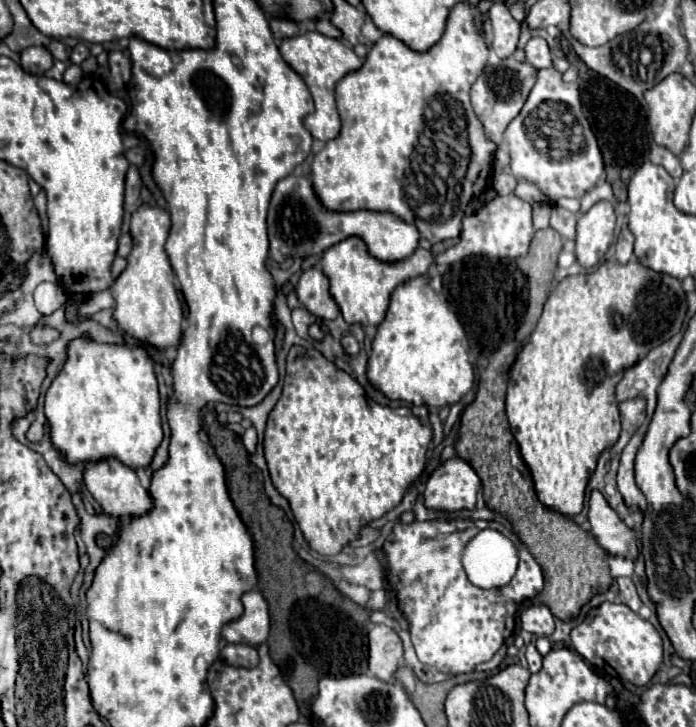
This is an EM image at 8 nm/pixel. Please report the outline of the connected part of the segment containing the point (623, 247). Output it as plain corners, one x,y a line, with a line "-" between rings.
625,226
617,238
615,244
615,256
619,264
627,264
633,258
633,234
629,232
629,228

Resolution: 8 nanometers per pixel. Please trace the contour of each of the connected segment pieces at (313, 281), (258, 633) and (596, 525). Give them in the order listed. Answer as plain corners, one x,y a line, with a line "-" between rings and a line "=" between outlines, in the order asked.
319,266
305,270
301,274
295,292
309,314
323,320
335,320
339,316
339,308
329,294
329,280
=
247,592
241,598
245,612
241,618
223,626
223,636
231,644
259,646
269,636
269,610
259,592
=
601,492
591,494
589,524
591,524
591,534
611,556
623,556
629,560
637,558
639,550
637,550
635,532
625,526
625,522
617,516
617,512
613,512
613,508
609,508

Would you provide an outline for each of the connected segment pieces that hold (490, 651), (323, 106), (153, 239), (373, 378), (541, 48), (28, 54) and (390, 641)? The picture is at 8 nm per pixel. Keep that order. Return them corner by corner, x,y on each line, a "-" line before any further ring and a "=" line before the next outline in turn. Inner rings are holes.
451,520
451,522
437,522
441,526
457,526
455,532
441,536
439,538
423,538
421,534
415,532
415,524
419,522
411,522
411,524
395,524
391,534
385,538
383,542
383,552
387,556
387,564
389,564
389,584
395,590
397,596
397,604
399,610
405,614
407,622
409,622
409,634
413,640
413,646
417,650
417,656
423,664
439,670
439,672
447,672
447,674
465,674
465,672
473,672
477,664
491,660
491,656
503,646
503,642
513,634
513,626
515,626
515,612
517,606
523,600
531,600
535,598
541,588
543,588
543,572
541,566
535,562
535,558
531,556
531,552
525,548
525,544
521,544
521,540
517,540
517,536
507,530
505,526
501,526
499,522
473,522
473,520
-
485,528
495,528
501,534
505,534
519,550
519,570
515,574
515,580
511,580
507,586
503,588
495,588
495,590
483,590
477,586
471,586
471,582
467,580
467,574
461,566
461,554
467,546
467,542
479,534
=
305,32
305,34
293,36
293,38
285,38
279,44
279,50
281,50
283,60
303,78
303,82
309,86
309,90
313,94
315,112
305,118
305,128
317,140
323,140
323,142
333,140
341,130
339,114
337,114
337,108
335,108
335,84
345,74
359,70
363,60
353,52
351,46
345,46
341,40
327,38
319,32
=
139,206
131,218
131,236
133,236
133,250
127,256
127,268
109,288
115,298
113,318
117,326
157,350
167,350
179,344
181,340
181,322
183,322
183,308
175,288
175,274
165,254
165,240
171,228
169,214
157,206
=
417,276
403,286
397,286
385,320
379,324
377,334
373,338
373,350
367,364
367,380
381,390
389,400
403,400
415,406
427,404
435,408
457,404
475,382
475,374
469,362
469,354
461,346
461,324
457,324
457,316
441,302
441,298
431,290
427,276
=
531,38
525,46
525,54
527,54
527,62
537,70
553,66
553,54
543,38
=
29,46
21,52
21,66
25,72
41,76
53,66
53,56
45,46
=
375,624
369,630
369,670
383,682
389,682
403,660
403,642
399,634
385,626

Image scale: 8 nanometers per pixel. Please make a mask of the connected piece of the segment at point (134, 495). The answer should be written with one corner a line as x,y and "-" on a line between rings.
105,458
99,460
95,464
85,464
83,470
83,480
87,490
93,494
93,498
99,502
101,510
107,516
115,516
115,518
133,518
133,516
143,516
149,510
153,510
153,498
151,494
139,484
137,474
123,466
121,462
117,462
115,458

